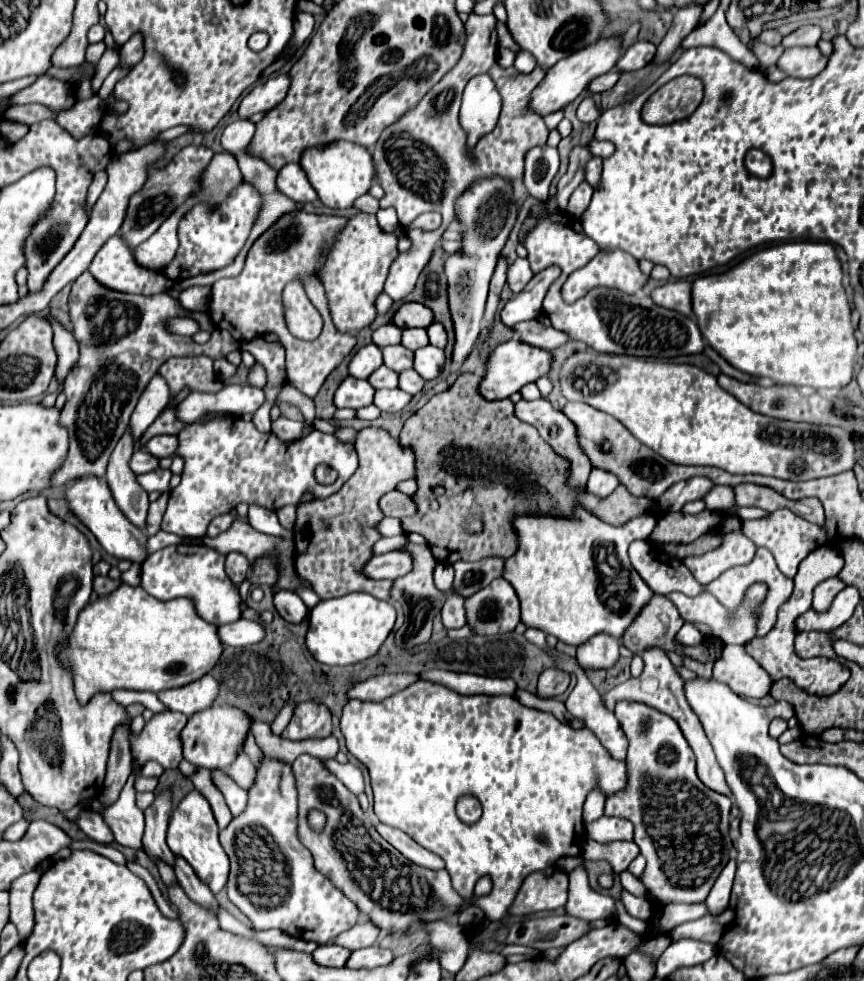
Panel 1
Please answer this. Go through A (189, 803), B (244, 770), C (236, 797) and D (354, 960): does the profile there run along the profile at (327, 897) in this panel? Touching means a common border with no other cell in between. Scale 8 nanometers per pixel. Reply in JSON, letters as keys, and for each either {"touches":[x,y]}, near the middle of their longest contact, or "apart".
{"A":{"touches":[227,858]},"B":{"touches":[253,779]},"C":{"touches":[245,805]},"D":"apart"}

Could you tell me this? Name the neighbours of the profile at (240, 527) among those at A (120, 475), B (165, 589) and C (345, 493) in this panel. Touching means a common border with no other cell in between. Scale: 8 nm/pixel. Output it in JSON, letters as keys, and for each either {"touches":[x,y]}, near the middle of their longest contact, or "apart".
{"A":"apart","B":{"touches":[212,548]},"C":{"touches":[294,563]}}

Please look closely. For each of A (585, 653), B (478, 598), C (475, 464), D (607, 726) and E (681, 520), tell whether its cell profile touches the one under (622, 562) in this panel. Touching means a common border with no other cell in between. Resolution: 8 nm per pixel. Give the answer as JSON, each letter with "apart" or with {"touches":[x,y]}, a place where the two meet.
{"A":{"touches":[596,634]},"B":{"touches":[515,594]},"C":{"touches":[566,516]},"D":{"touches":[537,628]},"E":{"touches":[653,527]}}

